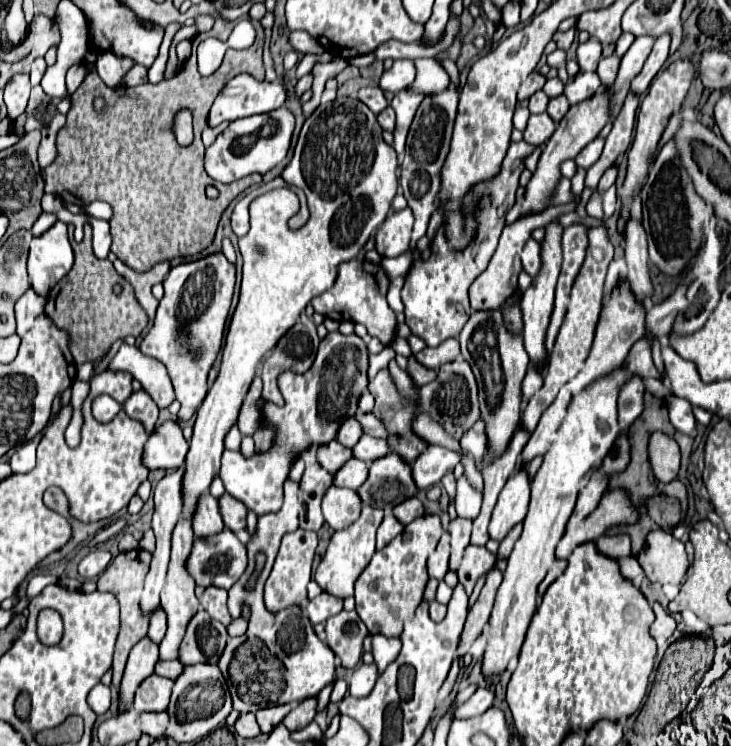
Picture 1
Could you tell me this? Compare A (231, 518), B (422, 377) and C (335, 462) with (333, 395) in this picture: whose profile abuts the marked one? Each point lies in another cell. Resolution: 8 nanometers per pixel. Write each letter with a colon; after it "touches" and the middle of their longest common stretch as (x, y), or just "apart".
A: touches (238, 499)
B: apart
C: touches (327, 443)

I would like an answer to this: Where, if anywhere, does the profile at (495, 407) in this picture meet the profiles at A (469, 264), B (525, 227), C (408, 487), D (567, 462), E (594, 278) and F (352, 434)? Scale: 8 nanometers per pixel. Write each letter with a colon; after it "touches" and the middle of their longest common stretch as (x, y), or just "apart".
A: touches (464, 324)
B: touches (486, 310)
C: apart
D: apart
E: touches (520, 415)
F: apart

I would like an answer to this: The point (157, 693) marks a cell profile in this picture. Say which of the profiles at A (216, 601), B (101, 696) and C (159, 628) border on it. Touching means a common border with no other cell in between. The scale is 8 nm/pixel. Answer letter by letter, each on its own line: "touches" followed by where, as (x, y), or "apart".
A: apart
B: apart
C: apart

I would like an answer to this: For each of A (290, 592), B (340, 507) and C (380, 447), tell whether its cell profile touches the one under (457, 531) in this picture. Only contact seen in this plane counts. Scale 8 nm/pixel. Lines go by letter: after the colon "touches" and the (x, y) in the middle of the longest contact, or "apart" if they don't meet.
A: apart
B: apart
C: apart

